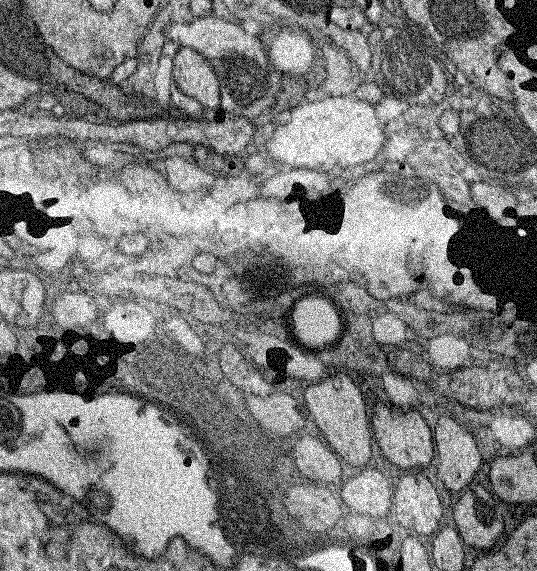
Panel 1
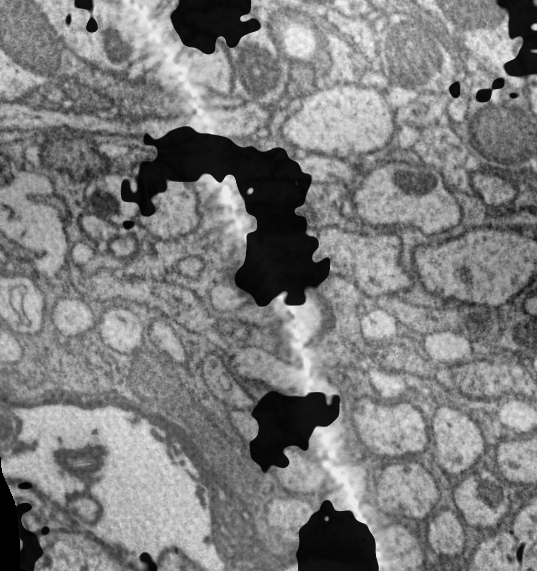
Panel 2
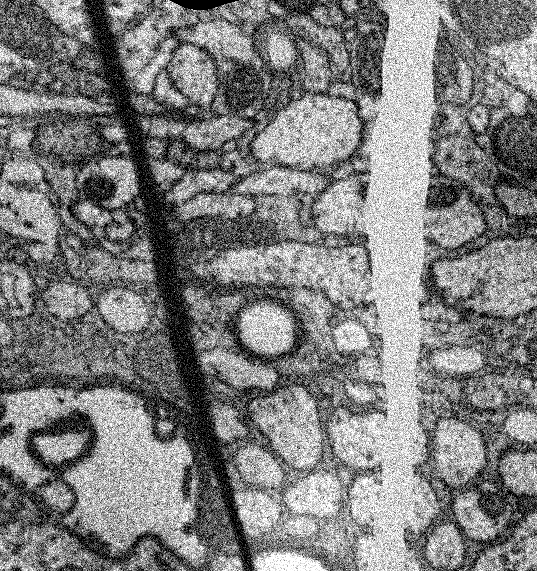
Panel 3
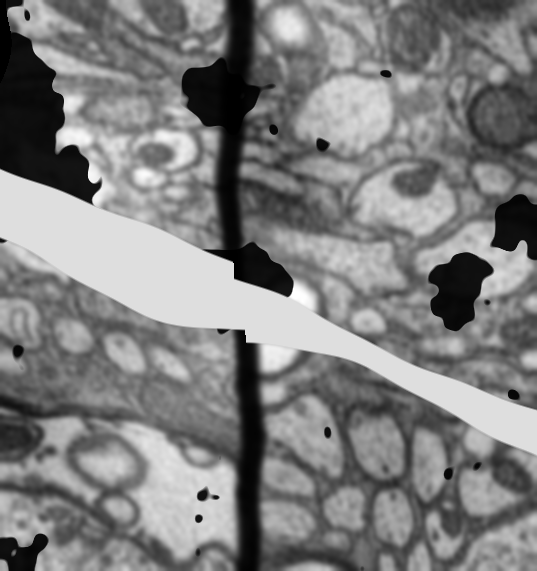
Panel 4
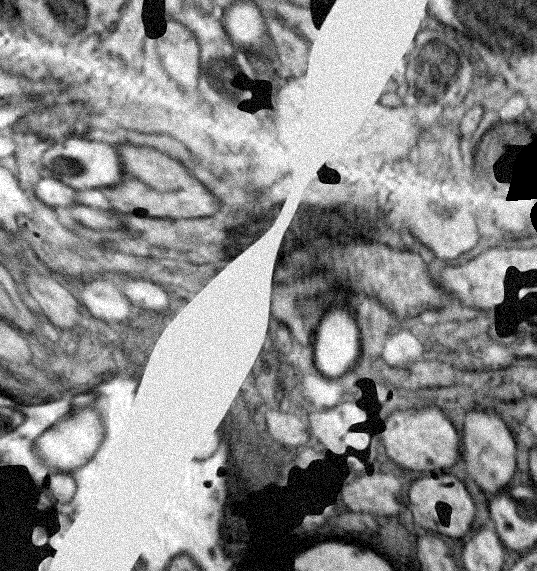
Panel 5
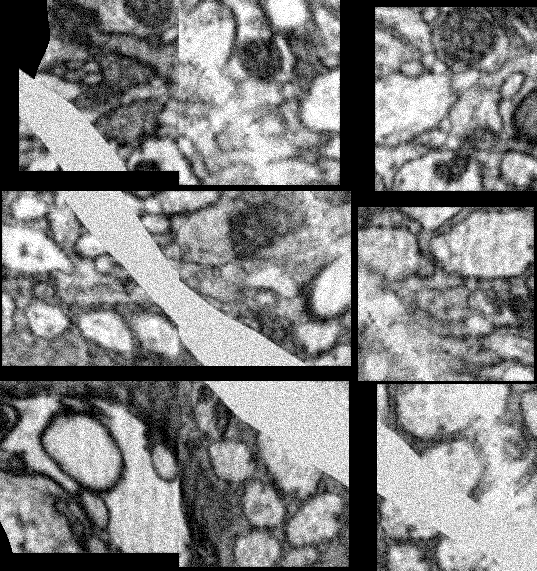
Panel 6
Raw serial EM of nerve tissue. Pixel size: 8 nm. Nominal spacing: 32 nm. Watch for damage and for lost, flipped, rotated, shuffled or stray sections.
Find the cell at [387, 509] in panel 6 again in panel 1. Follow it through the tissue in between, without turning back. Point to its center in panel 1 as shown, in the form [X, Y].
[417, 503]

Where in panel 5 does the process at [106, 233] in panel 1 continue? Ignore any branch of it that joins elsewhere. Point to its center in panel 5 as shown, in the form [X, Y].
[49, 189]

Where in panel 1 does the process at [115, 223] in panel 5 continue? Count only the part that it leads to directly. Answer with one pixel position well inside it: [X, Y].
[133, 246]

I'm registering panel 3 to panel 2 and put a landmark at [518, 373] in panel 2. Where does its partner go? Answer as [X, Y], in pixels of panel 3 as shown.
[527, 387]

